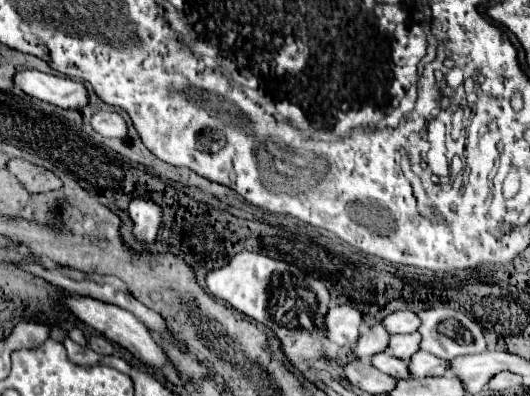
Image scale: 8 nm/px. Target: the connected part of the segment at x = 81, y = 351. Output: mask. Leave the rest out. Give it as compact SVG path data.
M64 339L64 347L66 347L66 353L68 353L68 359L76 365L82 365L82 367L88 367L88 365L96 365L100 361L100 355L96 355L92 349L88 347L80 347L76 345L72 339Z

